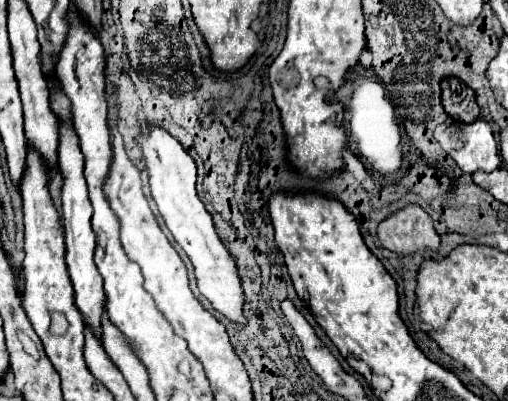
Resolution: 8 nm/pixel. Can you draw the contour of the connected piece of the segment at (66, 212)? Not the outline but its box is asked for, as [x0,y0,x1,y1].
[50,86,104,336]

